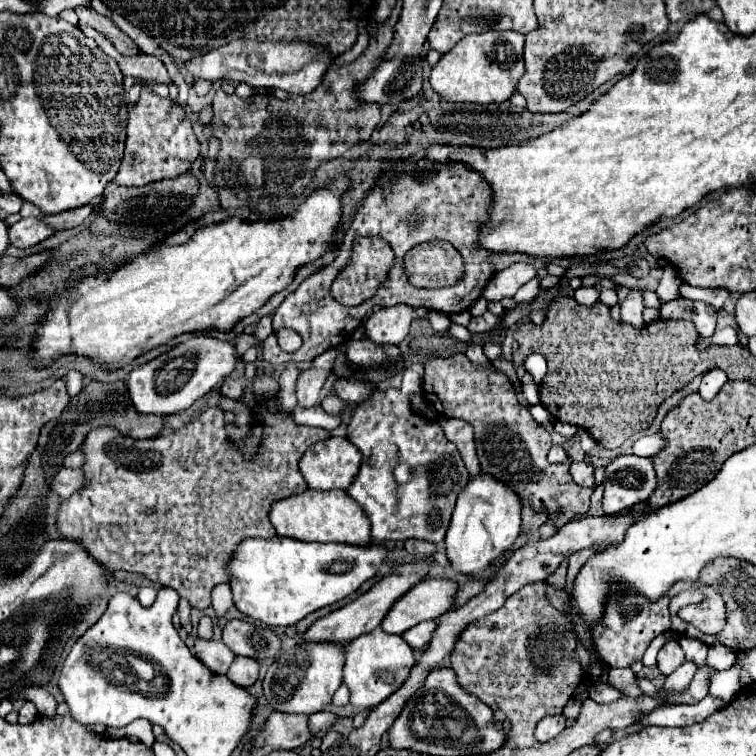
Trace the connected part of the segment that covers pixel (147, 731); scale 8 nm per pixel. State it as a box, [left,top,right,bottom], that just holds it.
[107,719,155,747]

